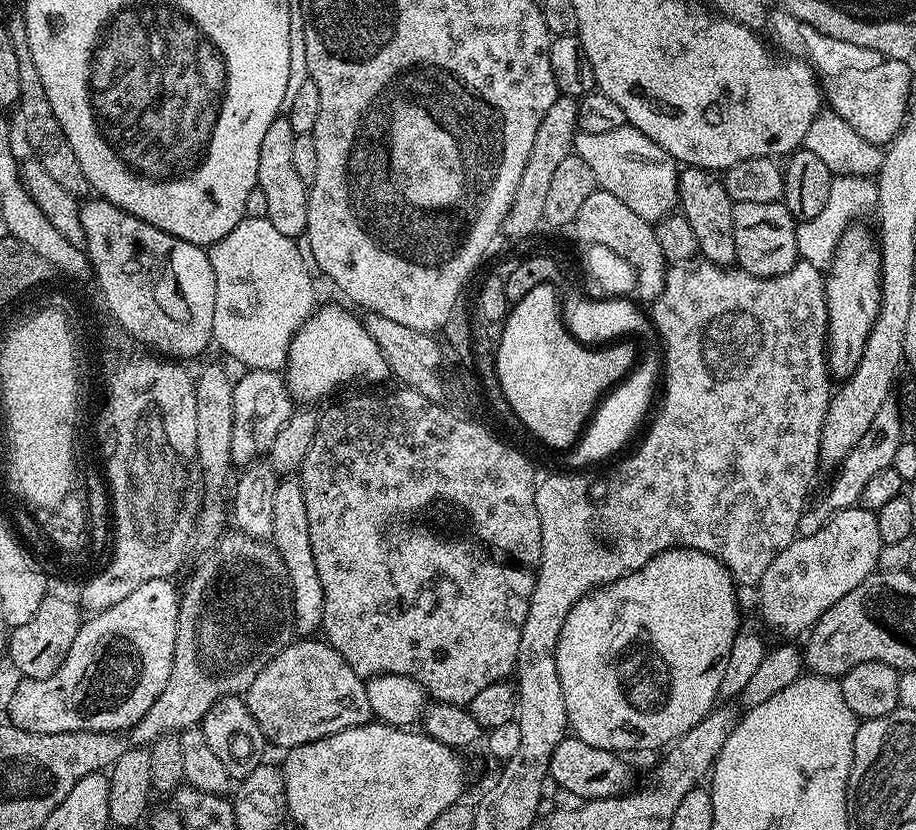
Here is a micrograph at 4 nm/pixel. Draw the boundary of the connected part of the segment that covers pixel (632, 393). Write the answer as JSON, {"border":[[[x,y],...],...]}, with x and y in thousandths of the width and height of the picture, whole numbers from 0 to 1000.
{"border":[[[719,428],[707,429],[698,435],[697,441],[691,442],[688,453],[694,457],[694,463],[678,460],[660,476],[657,486],[646,498],[645,506],[642,507],[634,527],[629,531],[627,539],[619,546],[621,565],[633,566],[636,559],[651,559],[654,554],[659,554],[663,549],[668,549],[690,524],[694,520],[694,514],[699,511],[699,505],[703,500],[709,500],[712,487],[712,471],[717,471],[718,454],[723,448],[723,434]]]}

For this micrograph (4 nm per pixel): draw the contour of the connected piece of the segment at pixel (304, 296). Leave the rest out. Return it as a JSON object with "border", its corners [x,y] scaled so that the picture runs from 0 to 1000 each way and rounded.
{"border":[[[267,260],[255,277],[251,277],[251,282],[247,282],[247,287],[226,300],[236,346],[231,408],[235,418],[240,418],[251,433],[267,439],[267,445],[306,448],[314,437],[317,412],[346,370],[341,333],[336,329],[337,314],[323,294],[326,293],[320,286],[299,277],[293,265]]]}

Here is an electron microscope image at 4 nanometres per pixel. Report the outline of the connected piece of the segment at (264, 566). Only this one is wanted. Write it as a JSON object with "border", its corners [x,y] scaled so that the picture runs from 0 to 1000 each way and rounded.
{"border":[[[261,639],[246,640],[238,654],[240,657],[215,682],[214,695],[199,708],[186,817],[181,822],[181,831],[172,836],[168,851],[164,851],[164,855],[159,855],[157,864],[142,880],[145,898],[162,899],[176,887],[213,878],[234,846],[243,839],[270,835],[277,817],[286,812],[298,790],[321,770],[319,743],[312,731],[317,723],[312,712],[312,682],[301,659],[293,651],[282,651]]]}

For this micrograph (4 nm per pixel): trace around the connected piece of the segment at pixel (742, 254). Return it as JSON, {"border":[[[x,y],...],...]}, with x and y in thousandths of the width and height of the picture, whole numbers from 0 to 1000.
{"border":[[[855,243],[800,245],[801,306],[803,318],[811,328],[832,335],[858,330],[869,319],[873,307],[869,290],[871,266]]]}

